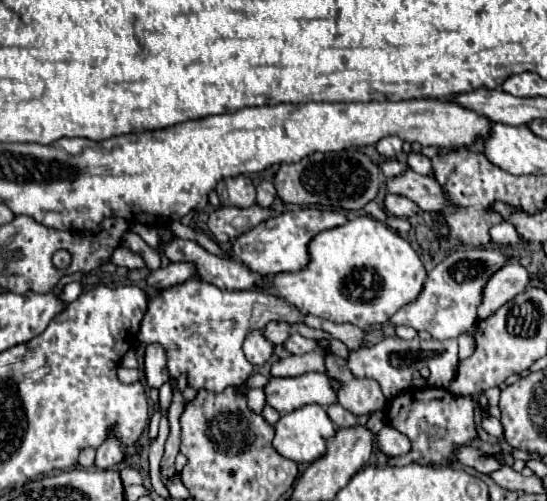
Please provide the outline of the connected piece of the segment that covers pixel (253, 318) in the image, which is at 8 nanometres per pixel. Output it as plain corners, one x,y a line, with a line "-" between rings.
187,279
185,283
177,283
151,297
141,319
137,339
145,345
157,343
165,349
169,381
159,389
159,409
155,409
148,425
150,439
157,438
161,417
171,405
173,379
177,379
181,373
187,373
189,387
197,391
207,389
213,393
221,393
231,385
239,385
253,373
253,365
241,351
245,337
257,329
263,329
271,321
297,323
301,317
303,313
291,307
291,303
269,293
247,289
227,291
211,287
211,283
199,283
199,279

